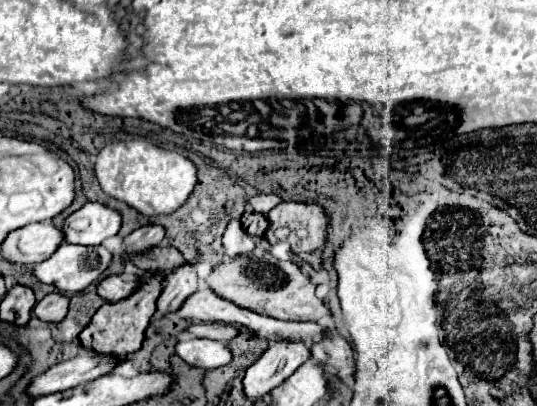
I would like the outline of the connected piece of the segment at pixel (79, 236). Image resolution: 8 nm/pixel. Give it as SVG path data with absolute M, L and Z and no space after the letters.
M86 202L80 210L66 216L62 232L64 242L82 244L82 246L98 246L102 240L118 234L122 218L114 214L108 206Z

